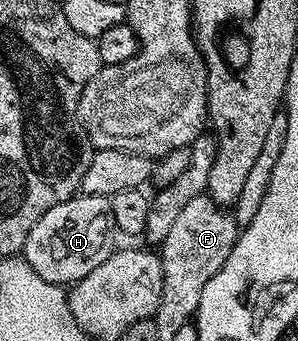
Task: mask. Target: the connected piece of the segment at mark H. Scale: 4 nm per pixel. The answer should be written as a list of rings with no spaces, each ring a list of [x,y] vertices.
[[[80,193],[49,208],[49,212],[45,212],[45,216],[33,224],[33,232],[29,232],[29,240],[25,240],[21,254],[33,272],[37,272],[37,276],[50,282],[74,284],[89,276],[97,264],[109,257],[117,246],[115,238],[117,239],[117,231],[111,199]]]

